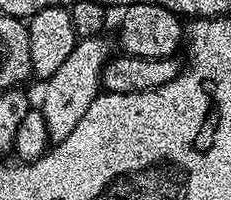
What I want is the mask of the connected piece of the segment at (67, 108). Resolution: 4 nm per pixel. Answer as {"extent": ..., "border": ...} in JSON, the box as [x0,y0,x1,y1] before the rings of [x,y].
{"extent":[40,37,112,144],"border":[[[102,37],[78,39],[72,53],[68,53],[64,65],[60,65],[60,69],[56,69],[56,73],[52,73],[52,77],[41,84],[40,110],[44,113],[44,122],[48,125],[51,144],[64,141],[64,137],[68,137],[72,129],[76,129],[80,117],[88,113],[88,105],[92,105],[92,101],[97,99],[103,90],[102,70],[112,57],[112,50],[110,51],[109,45],[104,40]]]}

